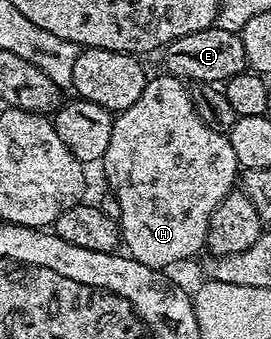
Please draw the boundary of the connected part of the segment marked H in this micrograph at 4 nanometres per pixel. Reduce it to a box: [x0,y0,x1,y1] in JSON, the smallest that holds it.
[101,72,241,272]

